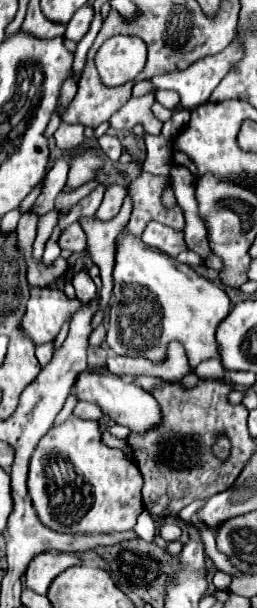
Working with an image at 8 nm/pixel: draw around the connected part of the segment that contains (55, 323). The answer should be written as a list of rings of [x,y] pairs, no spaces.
[[[30,287],[30,301],[20,321],[20,331],[30,337],[34,345],[50,343],[78,309],[80,301],[76,297],[68,297],[56,287]]]

